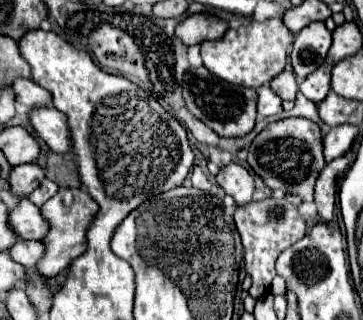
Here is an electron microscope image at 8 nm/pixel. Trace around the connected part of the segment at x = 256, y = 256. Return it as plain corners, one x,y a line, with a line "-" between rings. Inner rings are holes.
266,198
260,202
250,202
246,206
238,206
234,212
234,222
240,232
242,244
244,244
244,262
246,262
246,272
252,276
252,286
250,286
250,296
262,298
270,290
270,282
274,278
274,262
276,256
292,246
298,238
304,236
306,224
304,218
298,214
296,204
286,200
286,198

